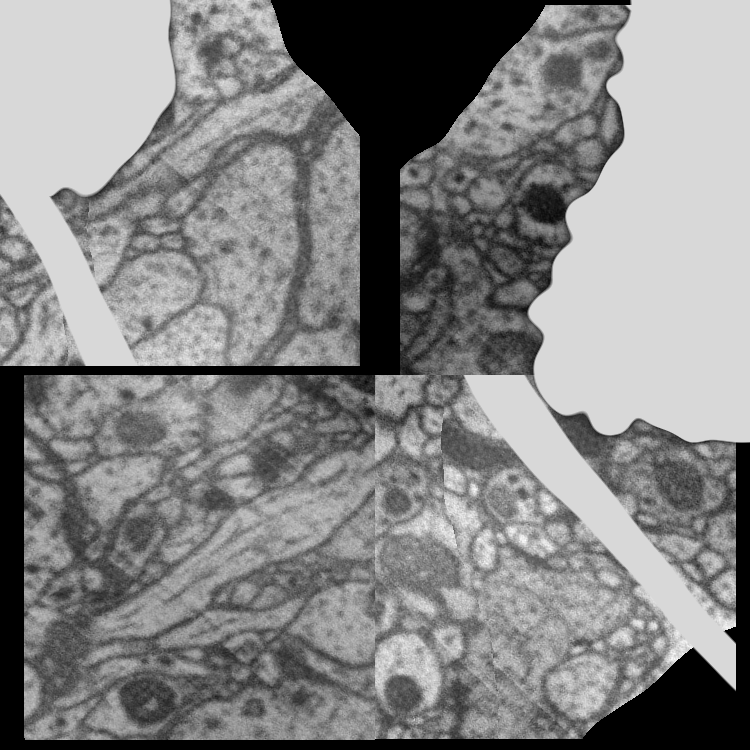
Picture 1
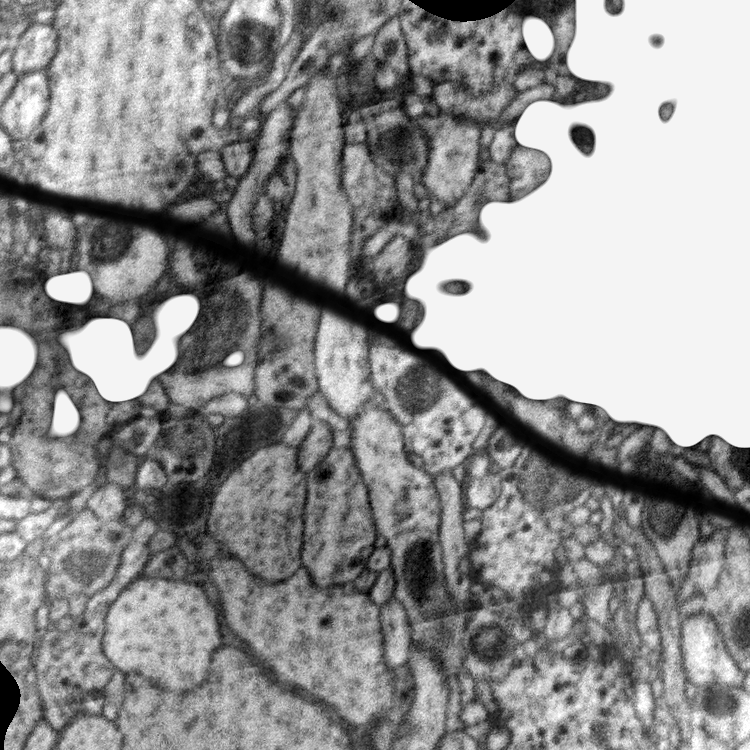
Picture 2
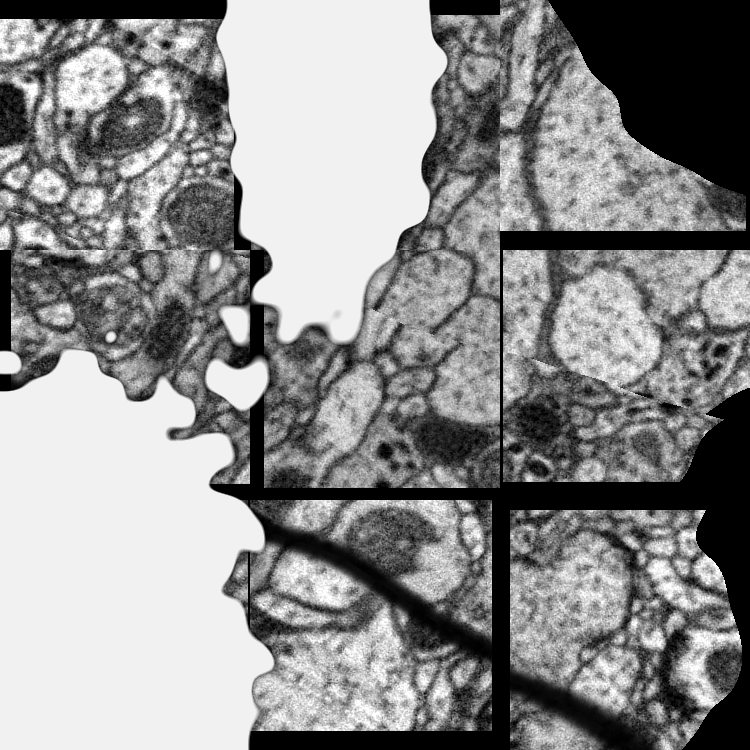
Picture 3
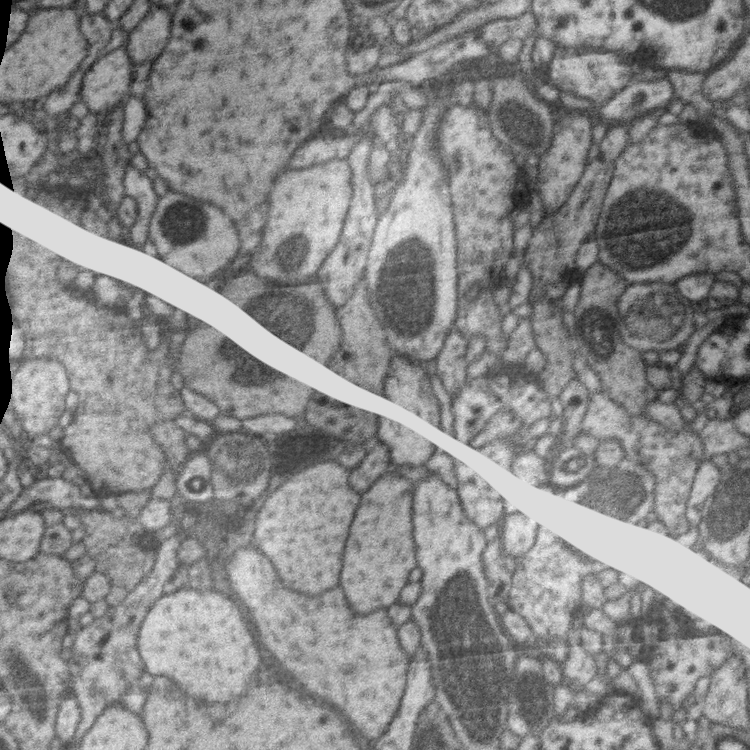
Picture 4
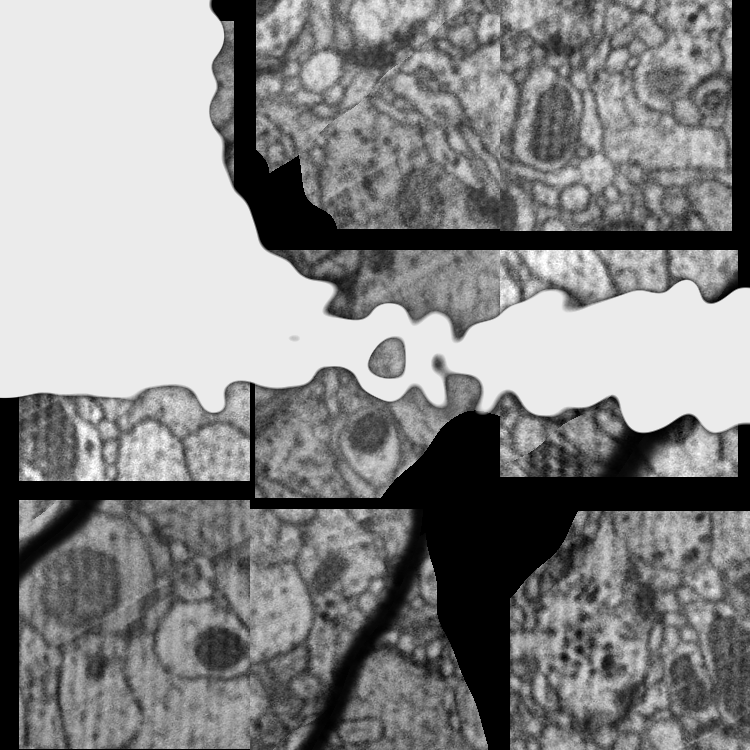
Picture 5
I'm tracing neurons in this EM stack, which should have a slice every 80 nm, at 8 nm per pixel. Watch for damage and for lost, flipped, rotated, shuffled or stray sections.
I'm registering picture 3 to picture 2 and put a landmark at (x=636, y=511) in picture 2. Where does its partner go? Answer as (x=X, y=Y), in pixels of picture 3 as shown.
(x=172, y=130)

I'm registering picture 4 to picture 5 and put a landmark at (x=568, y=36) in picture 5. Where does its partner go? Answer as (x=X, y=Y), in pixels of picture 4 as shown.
(x=663, y=613)

